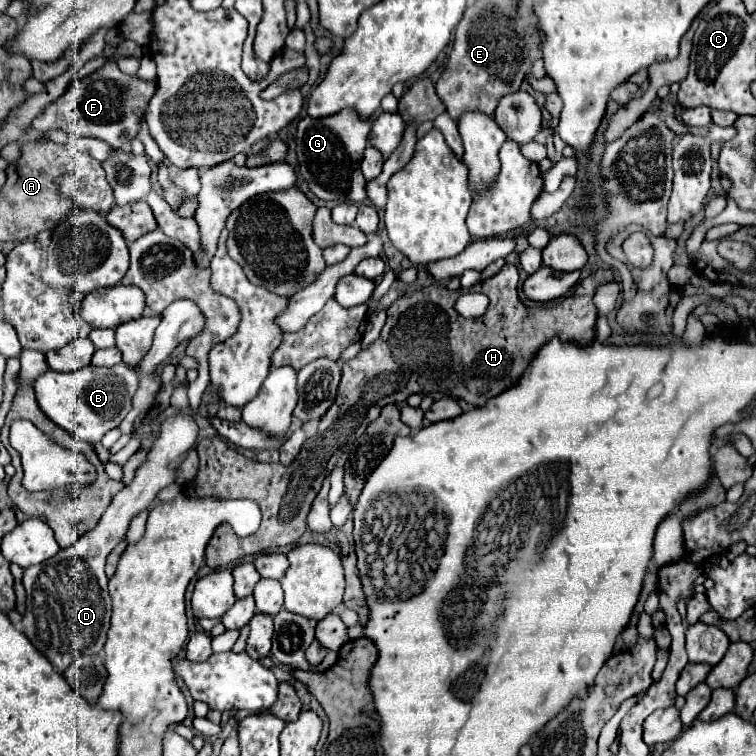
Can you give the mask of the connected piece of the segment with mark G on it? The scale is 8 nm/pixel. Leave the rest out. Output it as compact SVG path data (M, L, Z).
M343 109L329 117L305 117L297 129L297 157L301 177L309 183L311 191L323 201L367 201L365 177L359 169L363 149L367 147L367 135L371 123L365 123L355 109Z

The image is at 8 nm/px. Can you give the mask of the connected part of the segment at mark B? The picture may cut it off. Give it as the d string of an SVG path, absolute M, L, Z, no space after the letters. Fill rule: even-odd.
M119 363L119 365L113 365L113 367L85 367L85 369L79 369L79 371L71 371L71 373L59 373L59 371L47 371L43 373L37 381L35 381L35 395L37 395L37 403L39 403L39 409L55 423L59 425L61 429L69 431L71 435L79 437L81 441L87 441L87 443L99 443L101 437L115 429L123 417L131 411L131 399L135 395L139 387L139 381L137 381L137 371L133 369L127 369L125 363Z

